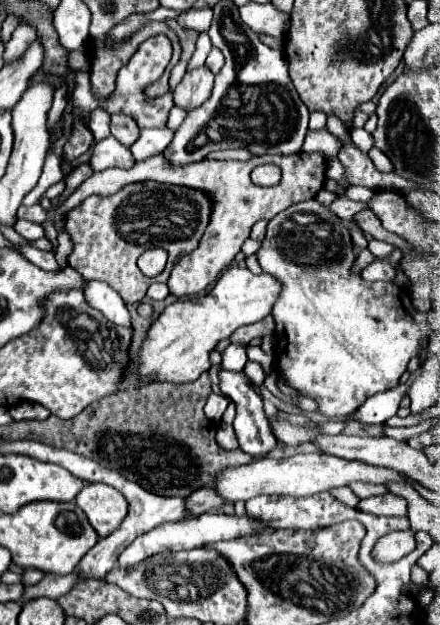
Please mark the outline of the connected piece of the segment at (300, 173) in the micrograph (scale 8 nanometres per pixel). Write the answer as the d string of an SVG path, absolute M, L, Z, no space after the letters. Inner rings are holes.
M300 151L296 155L288 156L270 154L253 156L247 161L203 159L200 162L190 163L186 167L166 167L166 159L162 159L162 155L158 155L158 157L134 163L132 169L114 167L114 169L94 173L52 213L52 221L54 221L54 227L58 231L56 261L62 269L68 265L72 241L70 241L70 235L66 235L66 231L62 229L62 221L66 219L66 211L72 211L72 207L82 203L86 197L90 197L90 195L112 195L118 189L122 189L126 183L138 183L138 181L146 181L146 179L154 179L158 183L186 185L186 187L202 189L208 195L212 195L214 211L212 211L212 217L210 217L212 221L208 223L206 233L204 233L198 249L194 249L192 253L182 257L180 263L172 269L170 279L168 279L168 289L176 297L196 295L196 293L204 291L208 285L212 285L226 267L230 267L234 257L240 253L244 241L250 237L250 227L256 221L260 221L260 219L270 221L274 215L288 209L290 205L314 199L316 193L322 189L322 185L326 181L326 167L328 167L328 161L322 153ZM260 163L276 163L282 169L282 181L274 187L256 187L250 181L250 171Z

